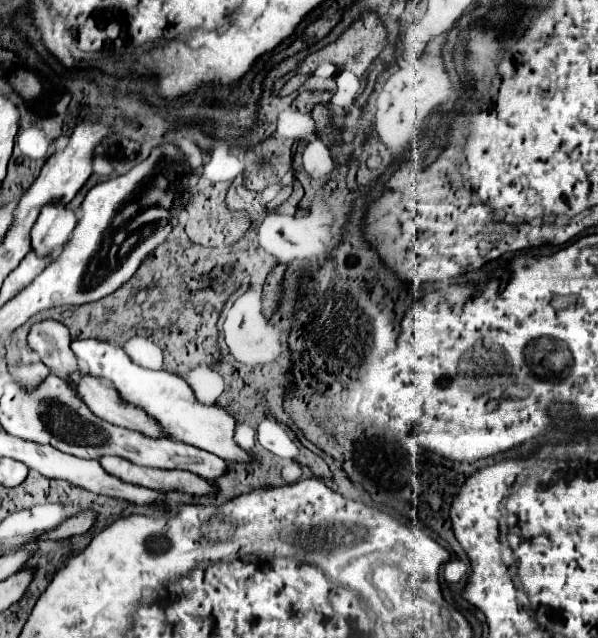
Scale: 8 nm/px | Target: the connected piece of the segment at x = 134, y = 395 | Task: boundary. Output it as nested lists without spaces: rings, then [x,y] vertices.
[[[81,339],[73,341],[71,349],[79,361],[79,365],[95,377],[109,379],[123,401],[143,409],[149,417],[153,417],[161,429],[167,433],[167,437],[175,441],[183,441],[187,445],[199,447],[203,451],[215,453],[217,457],[225,461],[237,461],[237,463],[247,463],[251,461],[251,453],[243,451],[235,441],[233,441],[233,431],[235,431],[235,417],[223,411],[217,405],[201,405],[195,399],[193,389],[177,375],[167,373],[167,371],[151,371],[145,367],[135,365],[129,355],[125,353],[123,347],[109,343],[109,341],[97,341],[97,339]]]

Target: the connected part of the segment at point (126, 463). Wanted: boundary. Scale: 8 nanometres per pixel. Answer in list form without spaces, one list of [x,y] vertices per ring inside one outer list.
[[[103,455],[99,459],[99,463],[107,473],[111,473],[111,475],[115,475],[115,477],[127,481],[127,483],[149,487],[149,489],[169,487],[169,491],[181,489],[189,495],[207,495],[207,493],[215,491],[209,481],[205,481],[199,475],[193,475],[189,471],[141,467],[141,465],[131,463],[129,459],[115,457],[115,455]]]

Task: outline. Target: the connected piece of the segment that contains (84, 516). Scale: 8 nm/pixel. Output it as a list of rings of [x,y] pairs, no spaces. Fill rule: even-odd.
[[[79,513],[71,519],[67,519],[63,525],[59,525],[57,529],[41,535],[41,539],[65,539],[65,537],[73,537],[79,533],[85,533],[95,521],[95,513]]]

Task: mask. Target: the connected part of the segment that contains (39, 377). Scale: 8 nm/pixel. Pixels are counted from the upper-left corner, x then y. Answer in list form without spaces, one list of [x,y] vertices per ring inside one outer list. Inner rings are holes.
[[[31,363],[31,365],[21,365],[13,375],[13,379],[25,387],[31,387],[41,383],[47,375],[49,375],[49,369],[43,363]]]

